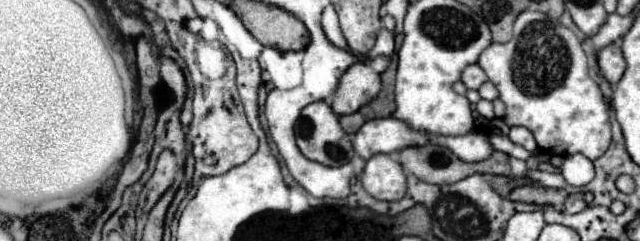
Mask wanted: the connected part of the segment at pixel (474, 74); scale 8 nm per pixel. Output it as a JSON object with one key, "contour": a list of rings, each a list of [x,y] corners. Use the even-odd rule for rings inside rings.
{"contour":[[[477,64],[467,66],[467,68],[463,70],[463,74],[461,74],[461,82],[463,82],[467,88],[471,88],[471,90],[479,90],[479,86],[481,86],[485,80],[487,80],[487,74],[485,74]]]}

